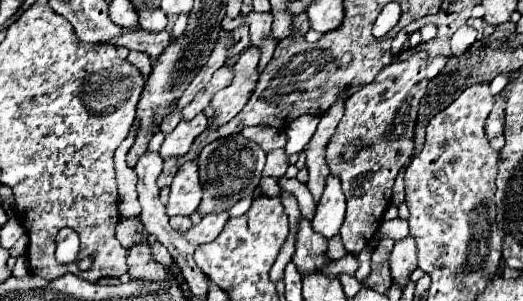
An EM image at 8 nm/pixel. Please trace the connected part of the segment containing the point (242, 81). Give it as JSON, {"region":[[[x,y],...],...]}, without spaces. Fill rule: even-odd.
{"region":[[[249,46],[239,56],[237,64],[233,66],[235,70],[233,84],[217,92],[217,96],[211,100],[211,106],[215,110],[215,116],[211,118],[211,126],[223,126],[231,118],[235,118],[235,114],[239,114],[241,108],[249,102],[255,84],[259,80],[259,70],[257,70],[259,58],[261,58],[261,50],[255,46]]]}

